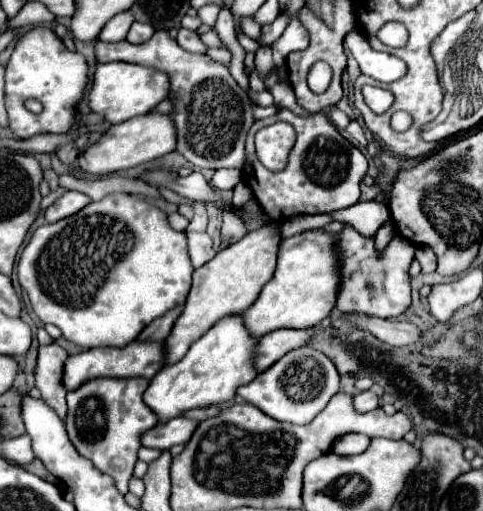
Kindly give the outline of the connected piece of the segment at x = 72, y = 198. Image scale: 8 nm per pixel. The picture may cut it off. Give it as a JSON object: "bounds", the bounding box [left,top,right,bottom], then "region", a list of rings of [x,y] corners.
{"bounds":[45,192,91,222],"region":[[[65,192],[55,204],[51,204],[45,212],[45,218],[47,222],[57,222],[65,216],[71,216],[75,212],[79,212],[81,208],[85,208],[87,204],[91,202],[91,198],[87,194],[81,194],[81,192]]]}

